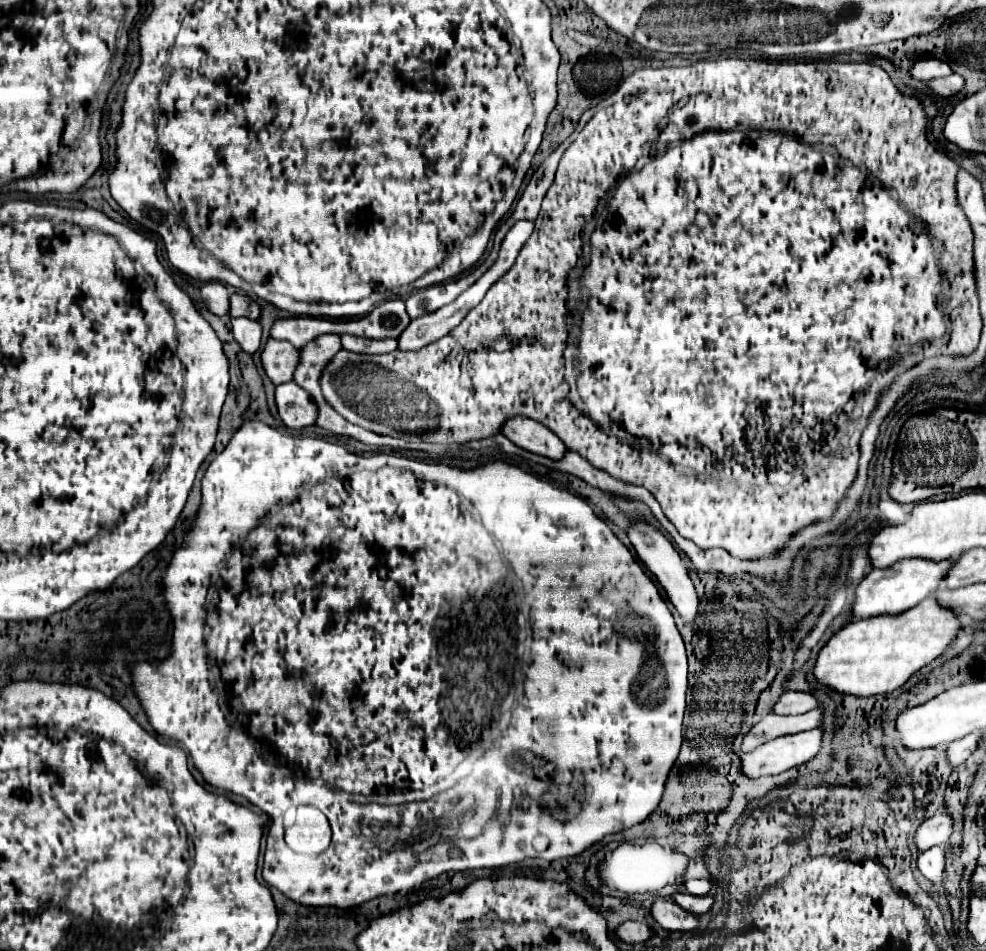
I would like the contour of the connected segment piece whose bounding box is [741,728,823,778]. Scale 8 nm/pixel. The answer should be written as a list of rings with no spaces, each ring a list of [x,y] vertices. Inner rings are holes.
[[[813,728],[807,732],[781,736],[761,744],[749,754],[741,754],[741,772],[749,778],[781,774],[793,766],[805,764],[821,750],[823,730]]]

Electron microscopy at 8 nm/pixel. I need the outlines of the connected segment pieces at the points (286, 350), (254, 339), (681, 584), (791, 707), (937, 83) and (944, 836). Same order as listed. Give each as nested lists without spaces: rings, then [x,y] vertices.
[[[269,338],[265,344],[265,350],[261,354],[263,368],[273,384],[283,384],[293,380],[293,372],[299,366],[299,348],[291,346],[289,342],[281,342],[275,338]]]
[[[233,318],[233,336],[239,342],[239,346],[249,352],[255,354],[261,348],[261,324],[259,322],[249,322],[247,318]]]
[[[633,524],[629,528],[629,540],[637,552],[637,556],[645,562],[645,566],[655,574],[655,578],[659,580],[659,584],[663,586],[669,602],[677,608],[677,612],[681,614],[681,618],[687,622],[687,624],[693,624],[695,618],[699,616],[699,608],[701,608],[701,602],[699,602],[699,596],[695,592],[695,586],[687,574],[687,566],[685,566],[685,560],[679,556],[679,552],[671,546],[669,540],[663,538],[663,534],[659,534],[655,528],[647,526],[647,524]]]
[[[789,690],[773,706],[773,712],[779,712],[779,714],[801,714],[801,712],[817,708],[817,704],[819,702],[817,702],[813,692],[795,692],[795,690]]]
[[[953,74],[953,76],[947,76],[947,78],[931,80],[931,82],[927,82],[927,86],[931,88],[933,94],[943,96],[943,98],[949,98],[949,96],[959,94],[965,88],[965,78],[959,76],[959,74]]]
[[[941,812],[920,825],[915,834],[915,842],[921,850],[933,846],[943,846],[946,850],[951,834],[953,834],[953,816]]]

